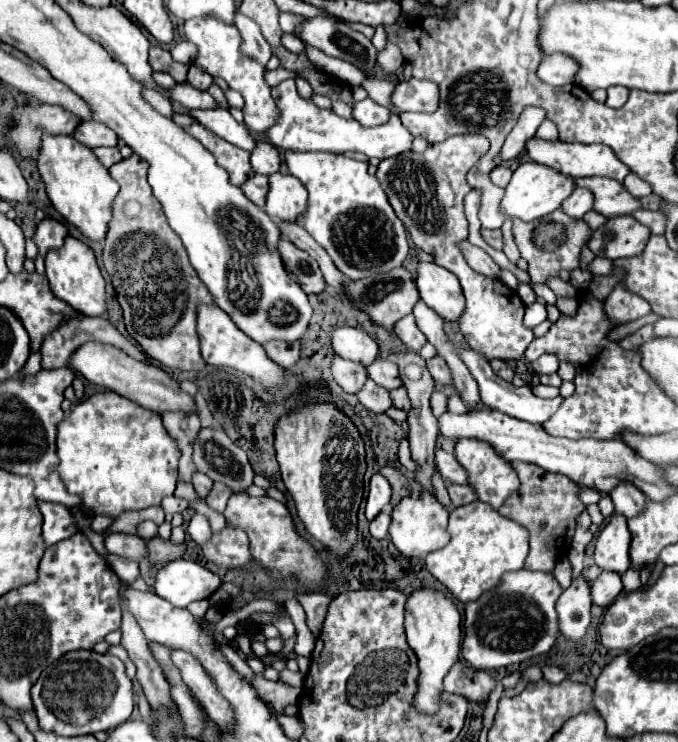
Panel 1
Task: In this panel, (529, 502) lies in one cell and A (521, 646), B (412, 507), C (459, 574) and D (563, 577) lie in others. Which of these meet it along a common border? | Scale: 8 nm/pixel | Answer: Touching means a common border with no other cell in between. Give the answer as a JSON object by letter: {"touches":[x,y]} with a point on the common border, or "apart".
{"A":{"touches":[537,570]},"B":"apart","C":{"touches":[524,528]},"D":{"touches":[557,562]}}

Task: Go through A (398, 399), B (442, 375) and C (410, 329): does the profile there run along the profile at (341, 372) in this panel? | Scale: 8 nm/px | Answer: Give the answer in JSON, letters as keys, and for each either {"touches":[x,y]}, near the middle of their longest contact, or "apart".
{"A":"apart","B":"apart","C":"apart"}

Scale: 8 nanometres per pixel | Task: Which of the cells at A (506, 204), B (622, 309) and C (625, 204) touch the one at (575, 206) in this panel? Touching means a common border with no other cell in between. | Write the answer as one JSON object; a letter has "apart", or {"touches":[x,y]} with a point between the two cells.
{"A":{"touches":[566,197]},"B":"apart","C":{"touches":[589,191]}}

